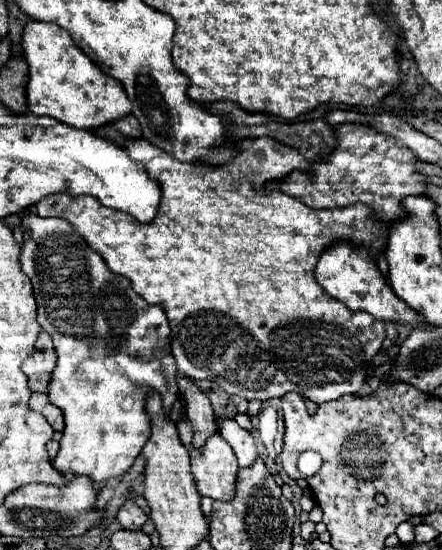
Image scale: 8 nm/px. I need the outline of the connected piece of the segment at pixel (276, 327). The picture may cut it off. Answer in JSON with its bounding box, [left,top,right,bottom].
[36,137,386,405]

